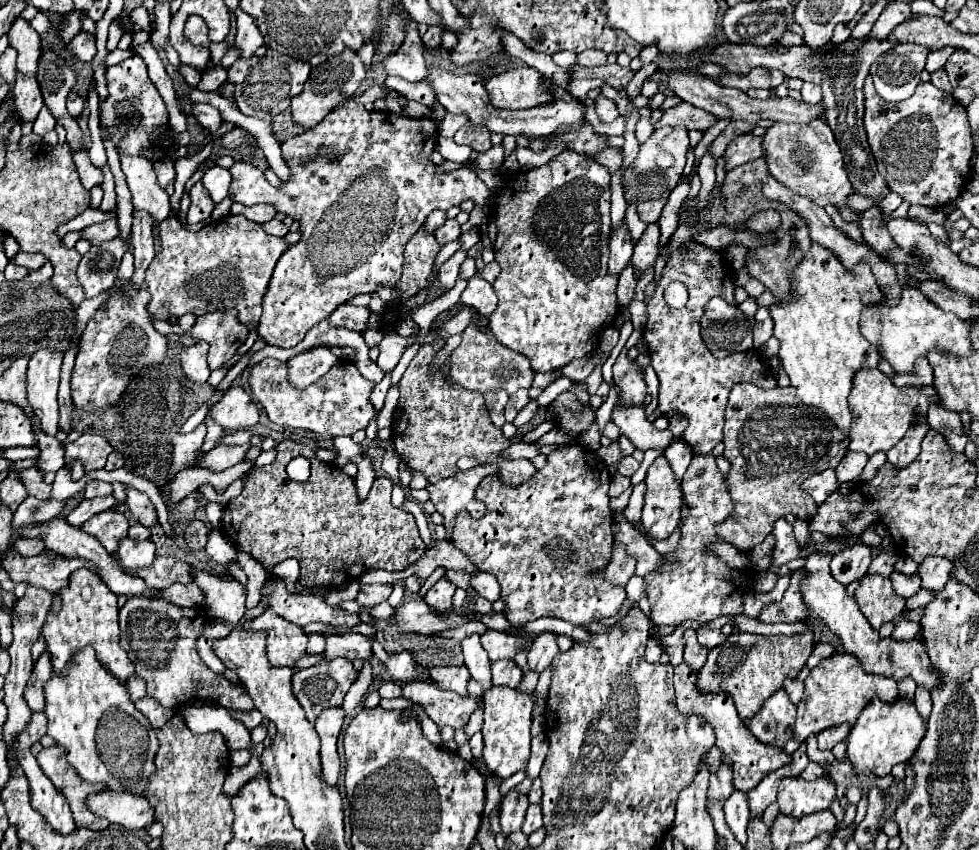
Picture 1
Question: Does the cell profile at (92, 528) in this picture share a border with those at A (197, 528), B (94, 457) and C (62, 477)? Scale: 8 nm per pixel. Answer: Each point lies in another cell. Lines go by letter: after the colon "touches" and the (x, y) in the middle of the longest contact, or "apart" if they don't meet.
A: apart
B: apart
C: apart

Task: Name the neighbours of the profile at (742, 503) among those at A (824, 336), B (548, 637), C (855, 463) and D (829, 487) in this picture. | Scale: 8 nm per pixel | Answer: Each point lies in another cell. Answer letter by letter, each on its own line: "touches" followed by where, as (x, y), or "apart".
A: touches (821, 410)
B: apart
C: touches (841, 458)
D: touches (807, 478)

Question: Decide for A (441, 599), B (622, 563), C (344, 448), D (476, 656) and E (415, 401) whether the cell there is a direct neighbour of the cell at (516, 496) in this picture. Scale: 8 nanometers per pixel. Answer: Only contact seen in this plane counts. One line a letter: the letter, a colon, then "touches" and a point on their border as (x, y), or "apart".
A: apart
B: touches (610, 582)
C: apart
D: apart
E: touches (513, 486)

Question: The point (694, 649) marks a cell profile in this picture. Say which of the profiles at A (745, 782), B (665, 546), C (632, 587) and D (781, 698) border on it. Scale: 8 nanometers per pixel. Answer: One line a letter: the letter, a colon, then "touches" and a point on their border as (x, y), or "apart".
A: touches (690, 666)
B: apart
C: apart
D: apart

